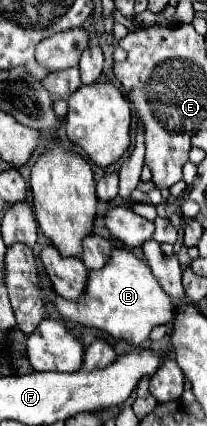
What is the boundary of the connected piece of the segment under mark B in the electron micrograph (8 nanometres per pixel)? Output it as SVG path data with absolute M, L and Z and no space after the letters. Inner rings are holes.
M113 249L105 267L89 271L85 291L79 299L63 299L55 291L49 291L49 299L61 319L95 327L115 339L131 343L133 347L139 347L155 325L171 323L175 309L175 301L159 287L145 261L129 249Z

